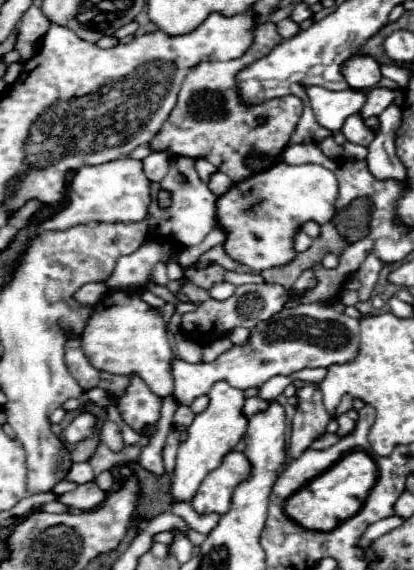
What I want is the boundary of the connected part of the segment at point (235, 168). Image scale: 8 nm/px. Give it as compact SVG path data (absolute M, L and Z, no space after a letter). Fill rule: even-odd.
M263 22L253 28L253 44L249 50L235 60L203 60L193 66L177 94L177 104L169 118L163 122L157 136L149 142L153 152L169 150L173 156L203 156L223 174L227 174L235 184L253 176L247 166L249 156L277 156L287 146L291 132L301 116L301 100L297 96L283 96L279 100L269 100L259 106L243 106L239 102L239 92L235 84L237 72L257 58L267 56L283 38L275 30L273 22ZM265 116L267 122L259 124L257 118Z

